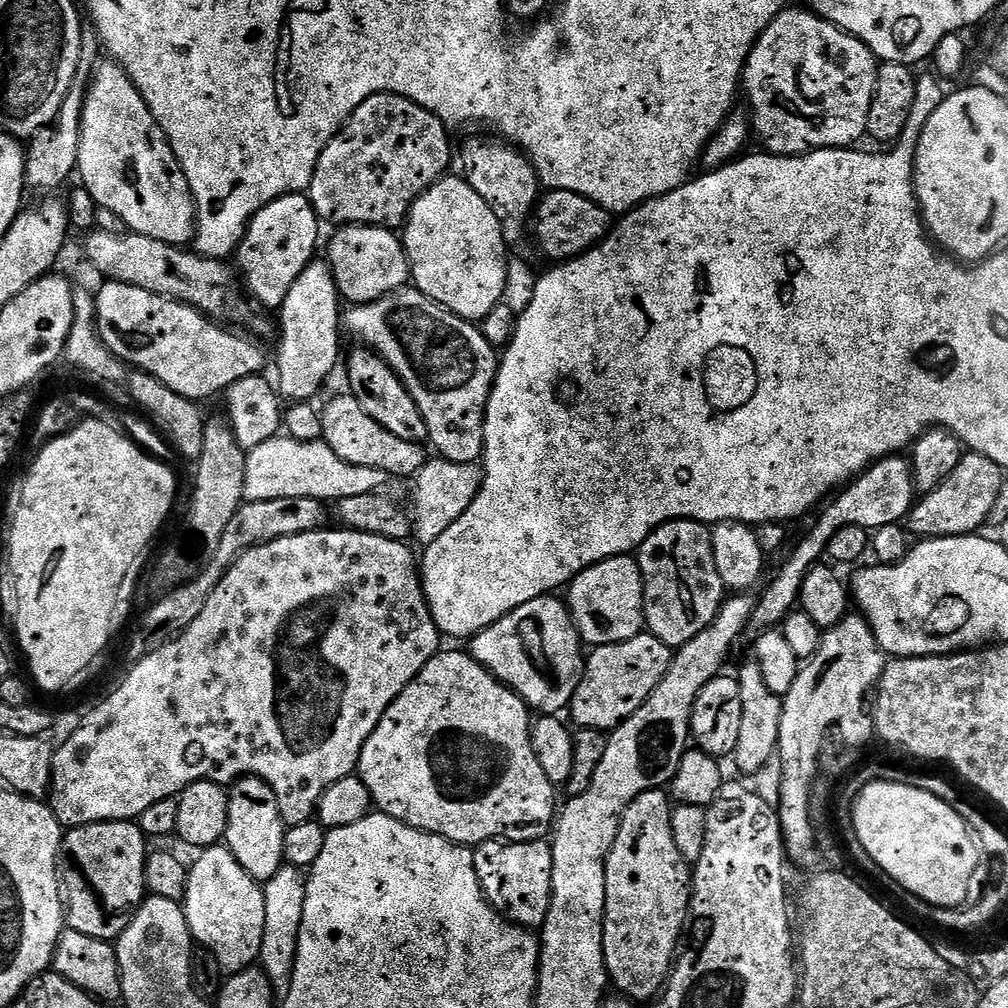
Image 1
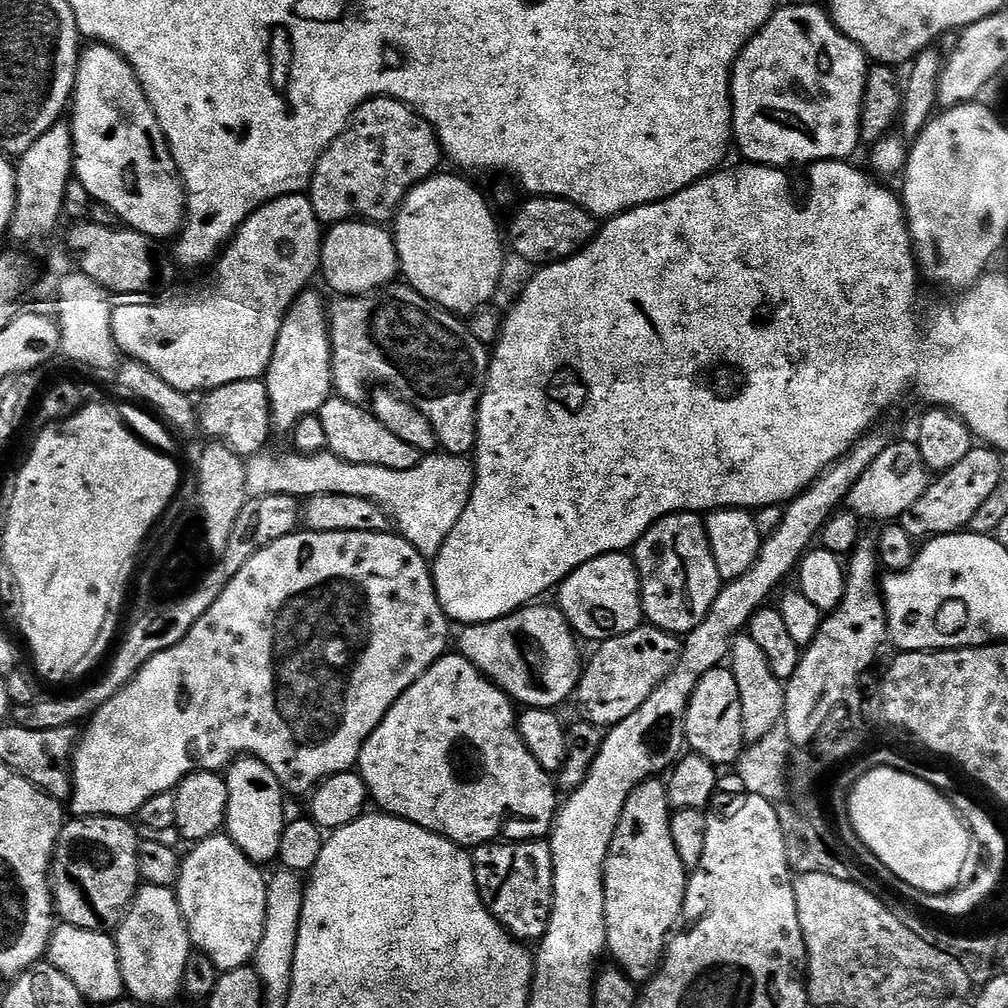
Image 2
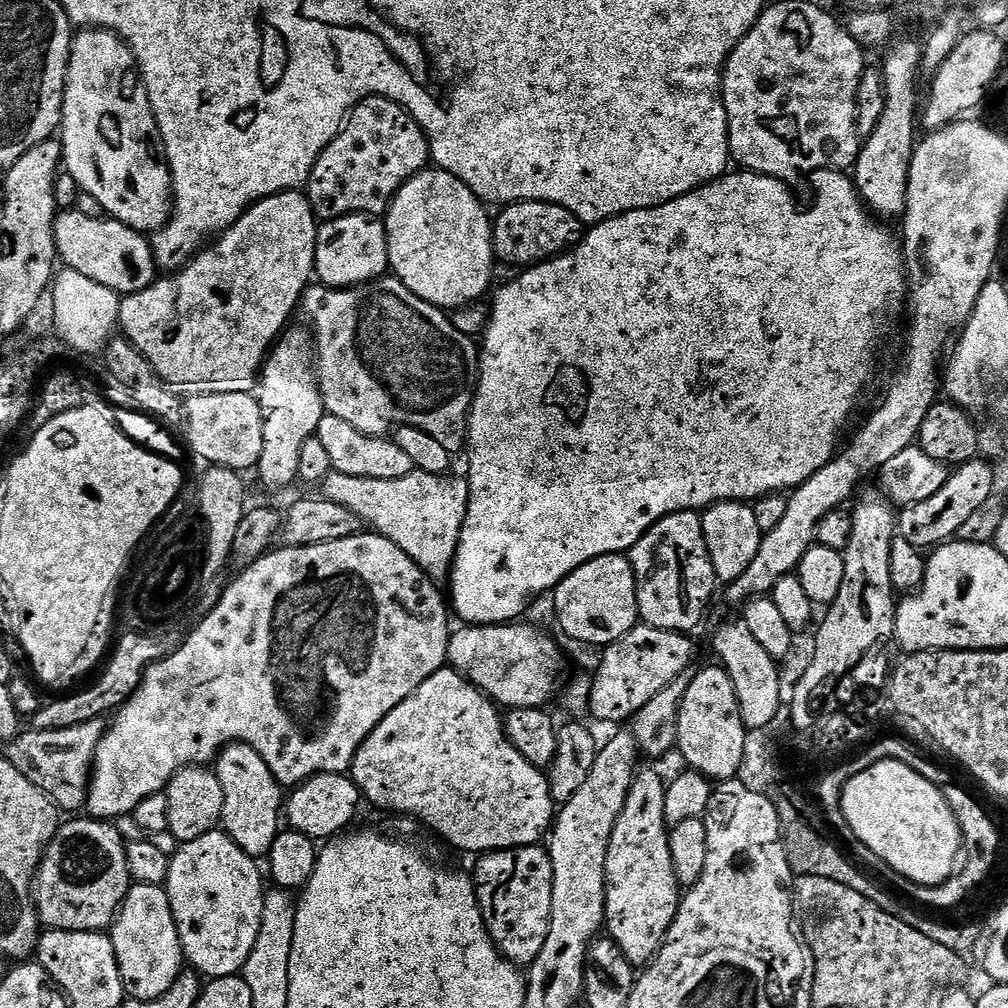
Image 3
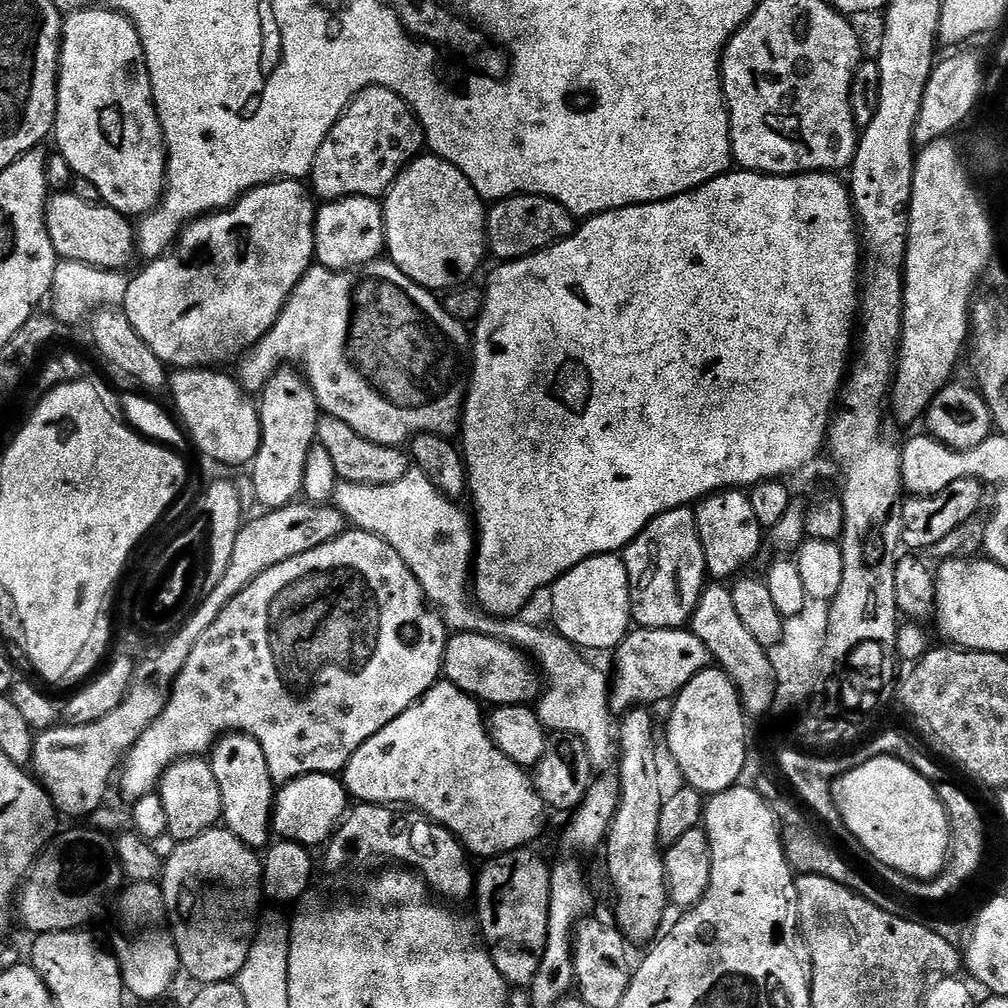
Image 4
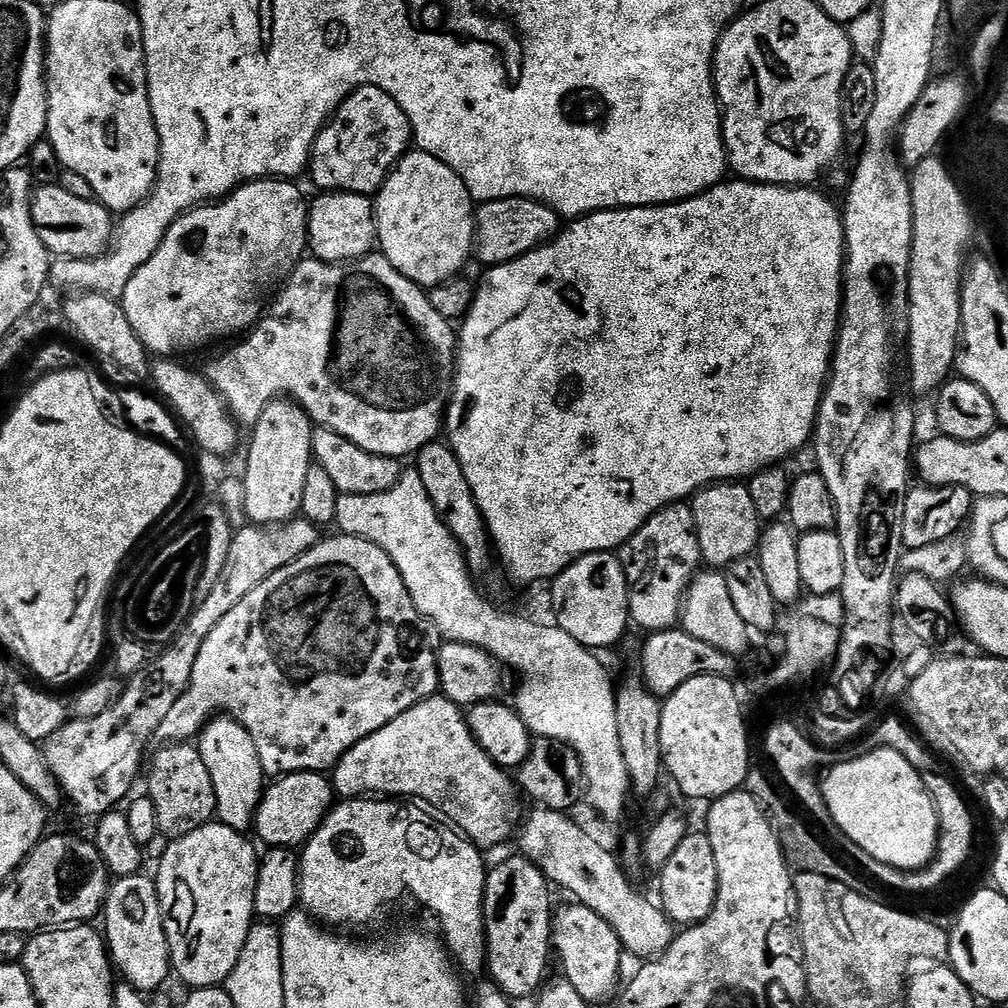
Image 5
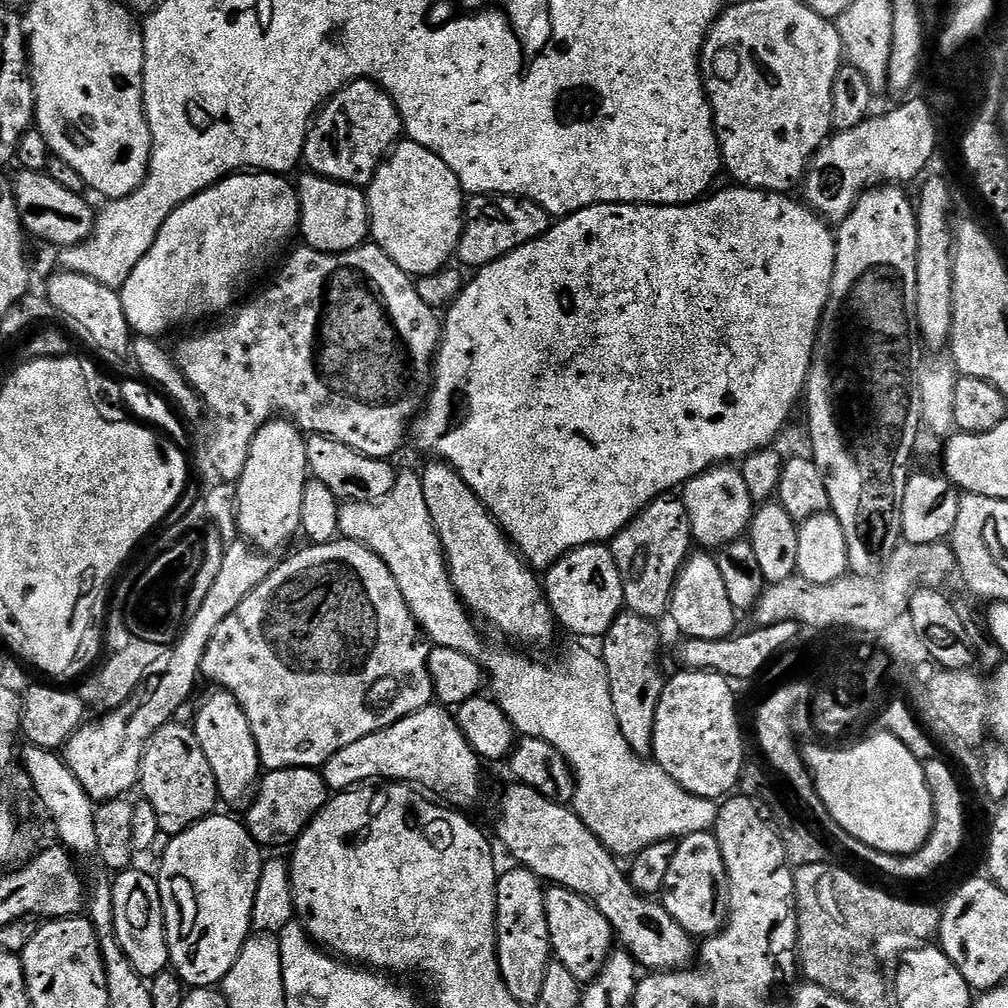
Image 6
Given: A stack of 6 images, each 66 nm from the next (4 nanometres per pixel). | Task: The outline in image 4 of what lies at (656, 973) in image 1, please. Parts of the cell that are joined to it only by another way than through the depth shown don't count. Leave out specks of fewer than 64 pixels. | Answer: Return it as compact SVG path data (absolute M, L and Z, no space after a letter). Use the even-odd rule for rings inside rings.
M637 706L629 708L619 717L620 806L608 826L606 837L608 876L620 899L620 909L614 920L625 940L633 945L647 945L655 941L661 931L664 911L670 908L662 845L658 838L658 818L664 805L665 793L660 792L660 764L656 761L656 740L652 737L652 716L648 712L651 711L647 707Z

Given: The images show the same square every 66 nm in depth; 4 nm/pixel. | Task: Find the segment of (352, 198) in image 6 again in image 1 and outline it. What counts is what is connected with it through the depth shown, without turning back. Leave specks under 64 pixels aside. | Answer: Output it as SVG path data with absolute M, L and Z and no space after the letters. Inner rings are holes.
M350 224L333 232L336 233L328 244L326 263L332 267L336 289L349 305L381 300L409 283L410 269L408 256L404 252L404 241L393 229Z

